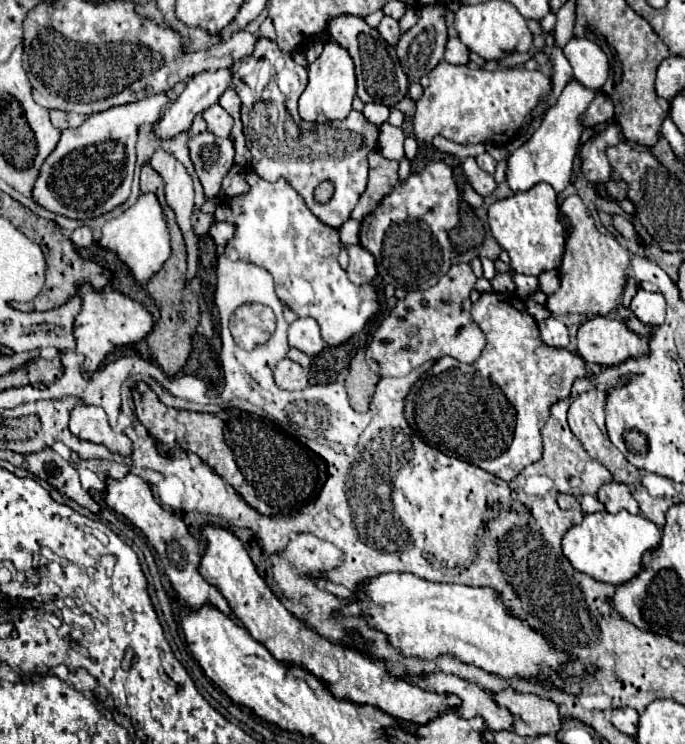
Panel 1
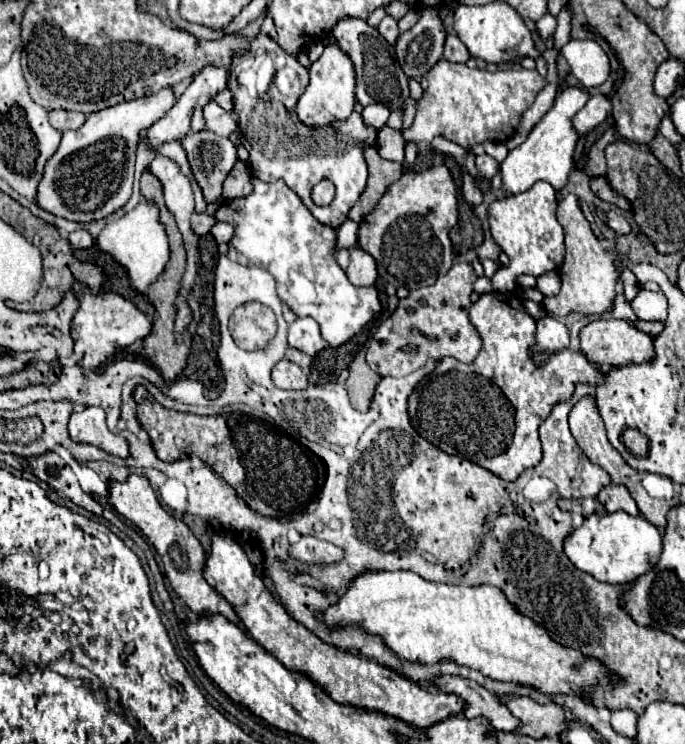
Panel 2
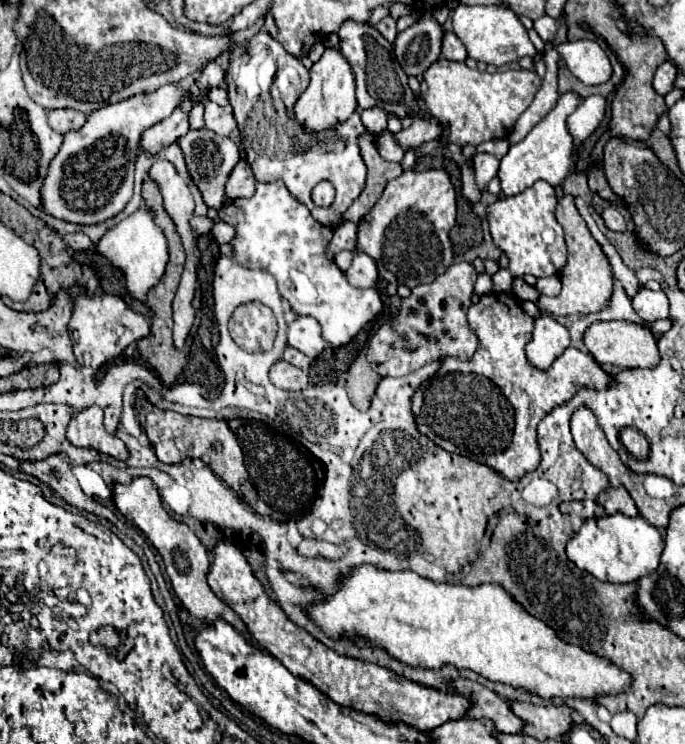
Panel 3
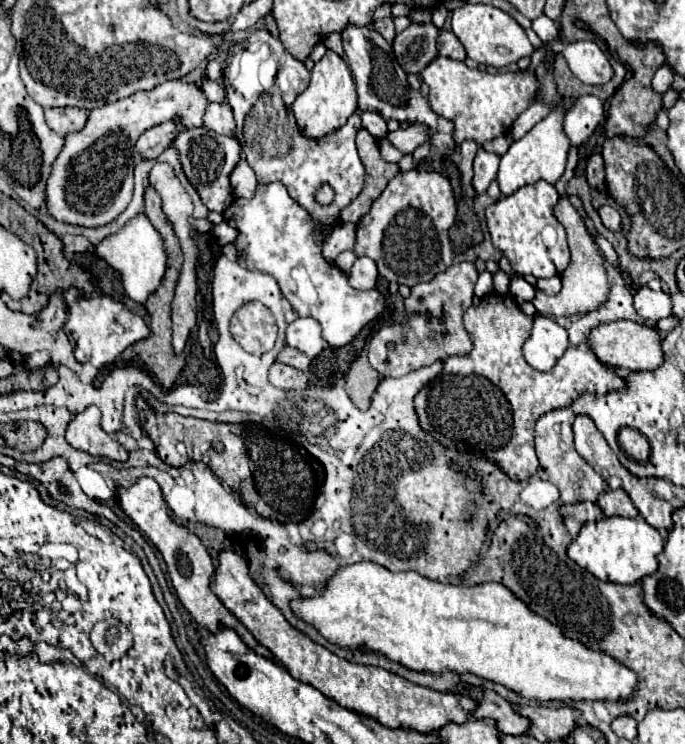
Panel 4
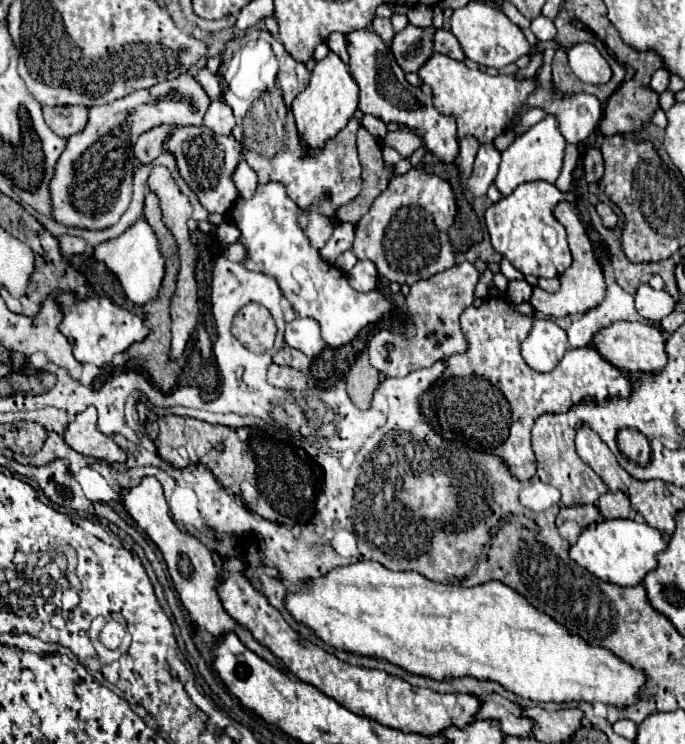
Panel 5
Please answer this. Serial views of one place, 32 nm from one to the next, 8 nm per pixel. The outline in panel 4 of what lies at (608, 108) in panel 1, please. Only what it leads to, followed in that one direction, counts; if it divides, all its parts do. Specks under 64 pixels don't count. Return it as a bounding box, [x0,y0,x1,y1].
[564,96,604,146]

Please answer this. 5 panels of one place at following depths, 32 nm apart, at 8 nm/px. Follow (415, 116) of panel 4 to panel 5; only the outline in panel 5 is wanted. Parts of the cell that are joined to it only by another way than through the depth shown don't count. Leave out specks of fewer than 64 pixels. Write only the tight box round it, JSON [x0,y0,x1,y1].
[346,28,458,162]

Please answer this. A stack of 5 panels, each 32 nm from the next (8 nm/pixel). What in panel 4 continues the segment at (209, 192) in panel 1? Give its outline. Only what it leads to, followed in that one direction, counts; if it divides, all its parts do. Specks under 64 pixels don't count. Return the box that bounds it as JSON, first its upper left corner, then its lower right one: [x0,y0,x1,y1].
[172,126,240,214]

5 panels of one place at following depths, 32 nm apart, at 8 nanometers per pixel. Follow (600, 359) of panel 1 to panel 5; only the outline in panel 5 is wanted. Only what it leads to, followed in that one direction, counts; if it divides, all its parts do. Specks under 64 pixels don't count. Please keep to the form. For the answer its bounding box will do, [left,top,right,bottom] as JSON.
[592,320,668,374]

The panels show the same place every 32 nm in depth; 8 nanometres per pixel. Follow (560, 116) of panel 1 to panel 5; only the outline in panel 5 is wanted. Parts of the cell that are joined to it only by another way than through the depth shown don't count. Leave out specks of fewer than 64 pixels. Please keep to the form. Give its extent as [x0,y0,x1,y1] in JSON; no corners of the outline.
[496,114,566,196]

